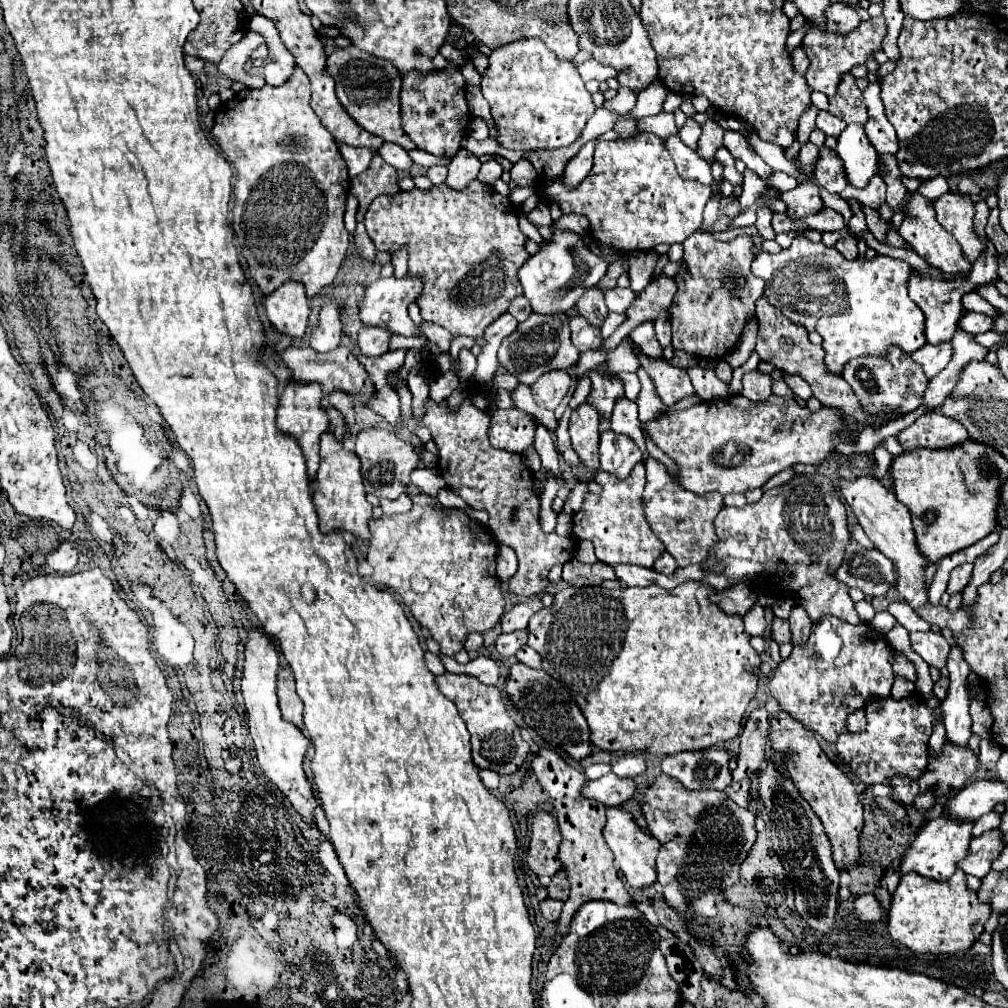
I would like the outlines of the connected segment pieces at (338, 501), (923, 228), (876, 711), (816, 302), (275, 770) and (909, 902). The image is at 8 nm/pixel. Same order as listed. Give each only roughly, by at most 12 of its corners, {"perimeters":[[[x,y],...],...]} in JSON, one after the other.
{"perimeters":[[[320,437],[320,531],[370,539],[360,461]],[[908,193],[900,235],[944,279],[972,265],[936,221],[930,199]],[[918,693],[866,705],[866,731],[838,737],[854,775],[926,771],[932,721]],[[796,239],[752,273],[842,373],[926,343],[910,265]],[[252,631],[242,695],[258,763],[316,827],[310,739],[282,719],[278,653]],[[958,869],[900,879],[888,931],[916,953],[968,951],[990,905]]]}

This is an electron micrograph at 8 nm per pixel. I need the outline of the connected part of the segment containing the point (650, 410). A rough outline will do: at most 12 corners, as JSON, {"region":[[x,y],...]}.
{"region":[[642,369],[636,371],[642,391],[638,395],[640,421],[652,421],[664,413],[654,383]]}

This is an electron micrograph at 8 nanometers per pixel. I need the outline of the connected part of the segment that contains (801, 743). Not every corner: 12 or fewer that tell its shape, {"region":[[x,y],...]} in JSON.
{"region":[[780,711],[772,749],[820,817],[834,863],[860,857],[863,805],[814,733]]}

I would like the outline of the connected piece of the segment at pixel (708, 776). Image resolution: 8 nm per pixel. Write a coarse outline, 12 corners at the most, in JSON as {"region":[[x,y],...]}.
{"region":[[722,749],[678,753],[662,771],[688,789],[726,789],[732,781]]}

